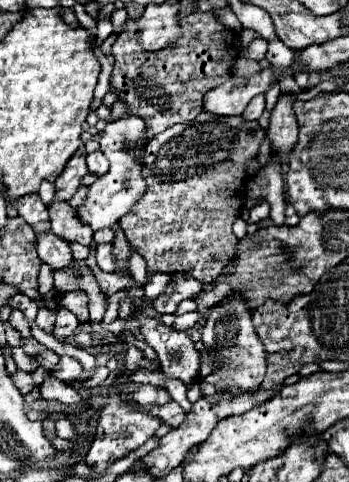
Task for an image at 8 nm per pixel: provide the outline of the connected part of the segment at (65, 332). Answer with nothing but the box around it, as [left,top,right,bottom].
[53,307,79,341]

